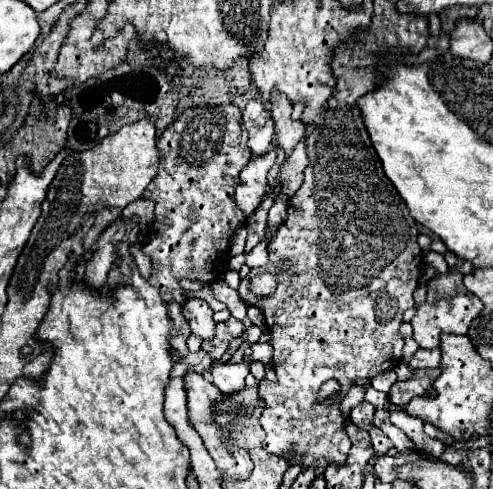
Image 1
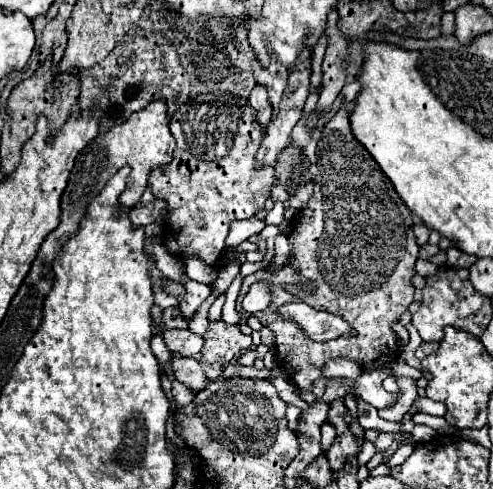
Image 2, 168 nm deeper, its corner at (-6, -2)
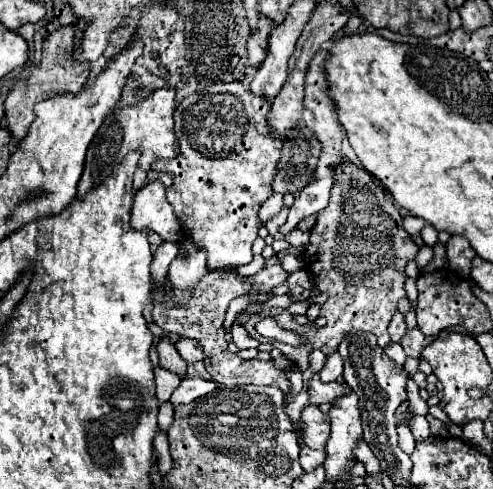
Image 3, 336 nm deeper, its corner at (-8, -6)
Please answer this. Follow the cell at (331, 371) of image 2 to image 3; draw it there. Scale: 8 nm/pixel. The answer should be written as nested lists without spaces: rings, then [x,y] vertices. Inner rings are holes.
[[[332,352],[326,356],[326,362],[324,362],[324,368],[320,372],[320,378],[322,382],[336,382],[336,380],[342,380],[342,362],[340,362],[340,354],[338,352]]]

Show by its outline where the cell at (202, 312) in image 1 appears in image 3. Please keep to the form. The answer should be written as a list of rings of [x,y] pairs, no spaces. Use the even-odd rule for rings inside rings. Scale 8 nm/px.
[[[192,238],[184,240],[184,250],[174,258],[168,270],[168,280],[174,286],[174,300],[182,306],[188,302],[192,286],[206,274],[210,272],[206,266],[206,252],[196,246]]]

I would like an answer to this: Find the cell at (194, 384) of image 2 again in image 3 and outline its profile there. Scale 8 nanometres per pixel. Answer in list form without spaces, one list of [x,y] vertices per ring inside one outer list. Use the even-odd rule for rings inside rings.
[[[160,338],[156,344],[156,352],[160,356],[160,366],[178,376],[186,376],[186,360],[178,354],[176,346],[168,338]]]

